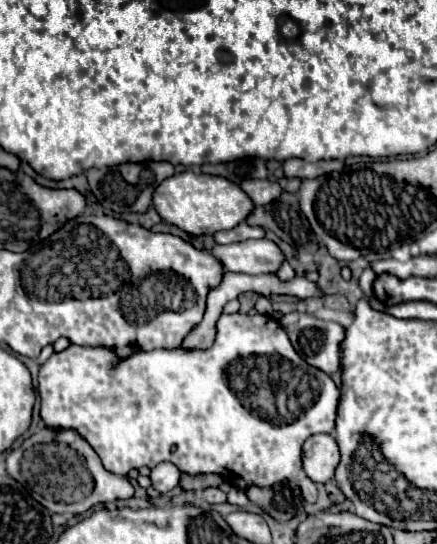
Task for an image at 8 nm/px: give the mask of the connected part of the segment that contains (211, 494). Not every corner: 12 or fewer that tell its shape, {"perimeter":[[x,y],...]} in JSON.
{"perimeter":[[205,488],[203,500],[209,504],[221,504],[227,500],[221,488]]}

